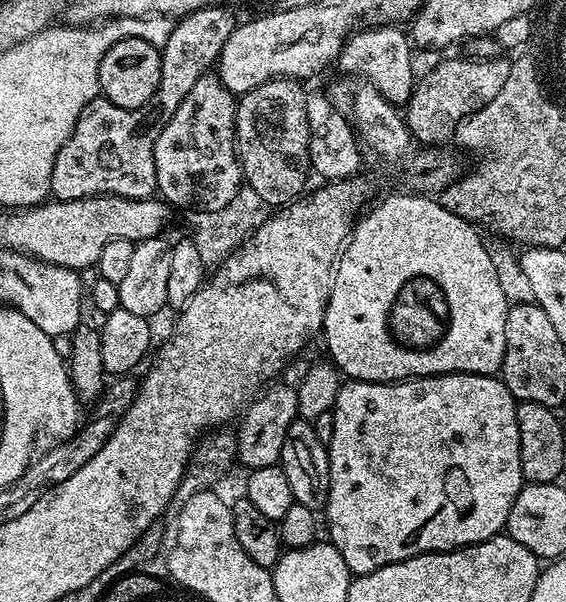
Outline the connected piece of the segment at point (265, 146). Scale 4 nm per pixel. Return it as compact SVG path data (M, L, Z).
M272 79L263 85L259 85L255 89L251 89L246 95L237 99L237 116L235 117L235 125L237 126L237 159L241 162L241 174L247 187L254 191L265 204L270 208L280 209L293 202L306 190L305 182L311 176L311 168L309 165L309 126L307 125L307 113L305 112L305 96L306 88L296 79Z

